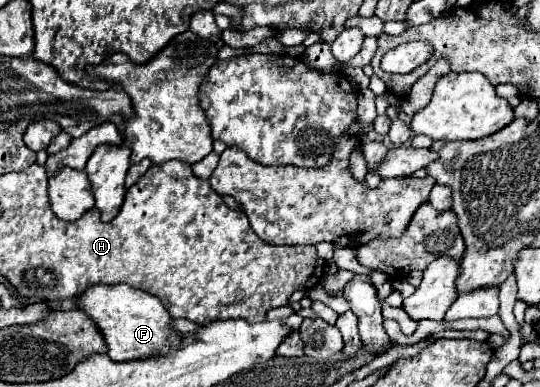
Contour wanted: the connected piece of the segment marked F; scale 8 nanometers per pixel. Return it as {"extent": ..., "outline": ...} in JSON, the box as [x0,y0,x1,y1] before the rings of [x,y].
{"extent":[76,283,180,361],"outline":[[[96,283],[76,297],[78,309],[82,309],[102,333],[108,357],[114,361],[142,359],[142,355],[156,355],[172,351],[180,339],[180,333],[172,329],[166,307],[150,293],[134,289],[130,285],[102,285]]]}

